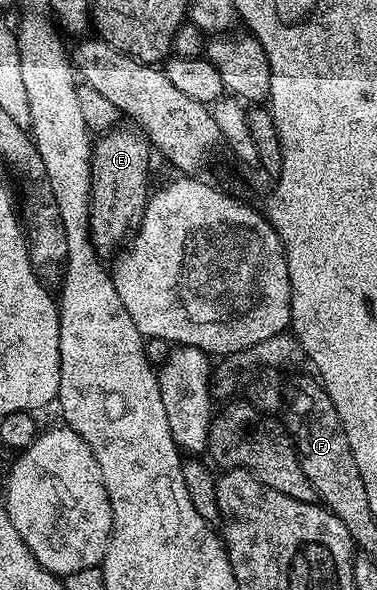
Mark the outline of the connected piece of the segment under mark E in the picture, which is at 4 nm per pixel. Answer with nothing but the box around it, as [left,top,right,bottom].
[89,126,151,254]

